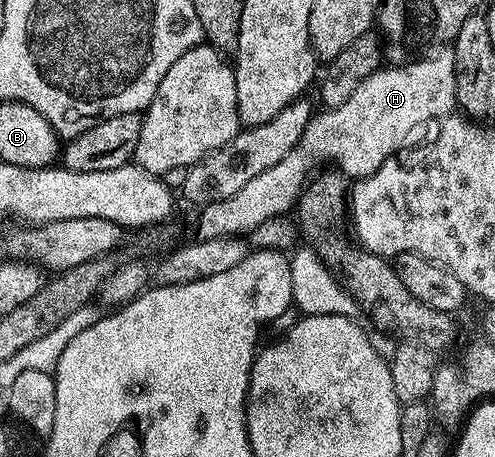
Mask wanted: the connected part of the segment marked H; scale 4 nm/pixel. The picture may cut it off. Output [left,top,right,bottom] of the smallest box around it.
[197,50,455,239]

